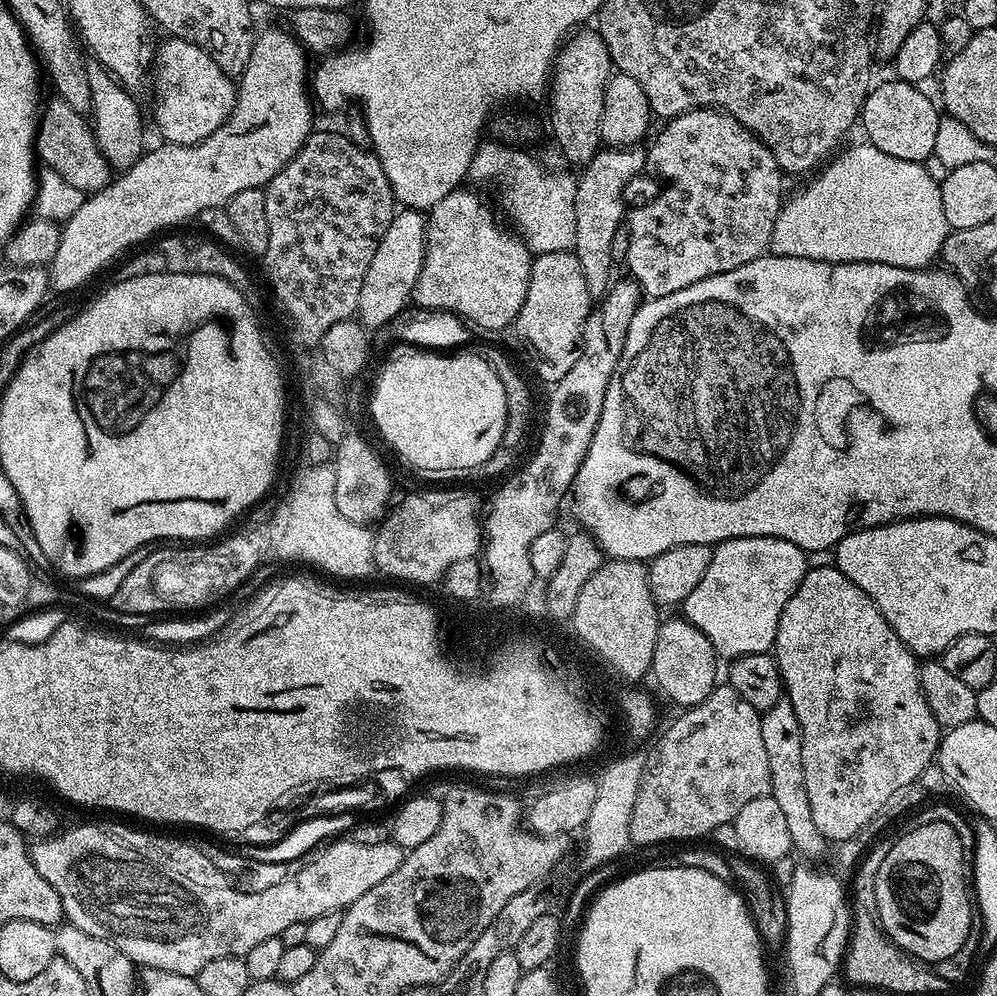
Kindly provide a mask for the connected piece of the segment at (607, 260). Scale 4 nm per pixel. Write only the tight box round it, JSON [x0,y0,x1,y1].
[574,147,646,298]

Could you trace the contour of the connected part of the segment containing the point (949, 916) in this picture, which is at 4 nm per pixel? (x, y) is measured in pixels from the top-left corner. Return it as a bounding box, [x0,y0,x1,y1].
[876,820,974,966]

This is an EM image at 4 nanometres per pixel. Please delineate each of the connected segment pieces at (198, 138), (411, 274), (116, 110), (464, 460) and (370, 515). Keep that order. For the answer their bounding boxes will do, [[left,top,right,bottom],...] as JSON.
[[154,38,237,144],[356,207,427,329],[86,59,146,173],[372,350,506,472],[332,433,392,526]]

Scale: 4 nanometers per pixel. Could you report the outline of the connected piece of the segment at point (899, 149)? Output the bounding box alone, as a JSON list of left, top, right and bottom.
[859,78,942,161]

